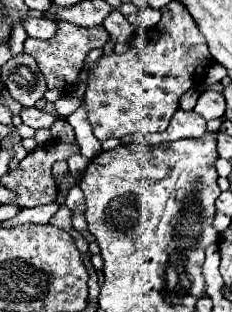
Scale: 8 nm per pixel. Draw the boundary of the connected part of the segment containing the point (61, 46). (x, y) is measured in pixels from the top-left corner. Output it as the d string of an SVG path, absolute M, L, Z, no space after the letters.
M57 22L57 32L53 38L49 40L33 40L33 38L27 38L25 40L25 52L31 54L37 64L39 64L39 70L43 72L45 80L47 80L47 88L49 90L61 90L63 94L69 94L77 80L79 80L79 72L83 70L83 64L87 60L87 54L93 50L93 48L103 48L109 40L109 34L103 26L97 26L97 28L79 28L75 24L69 24L69 22Z

